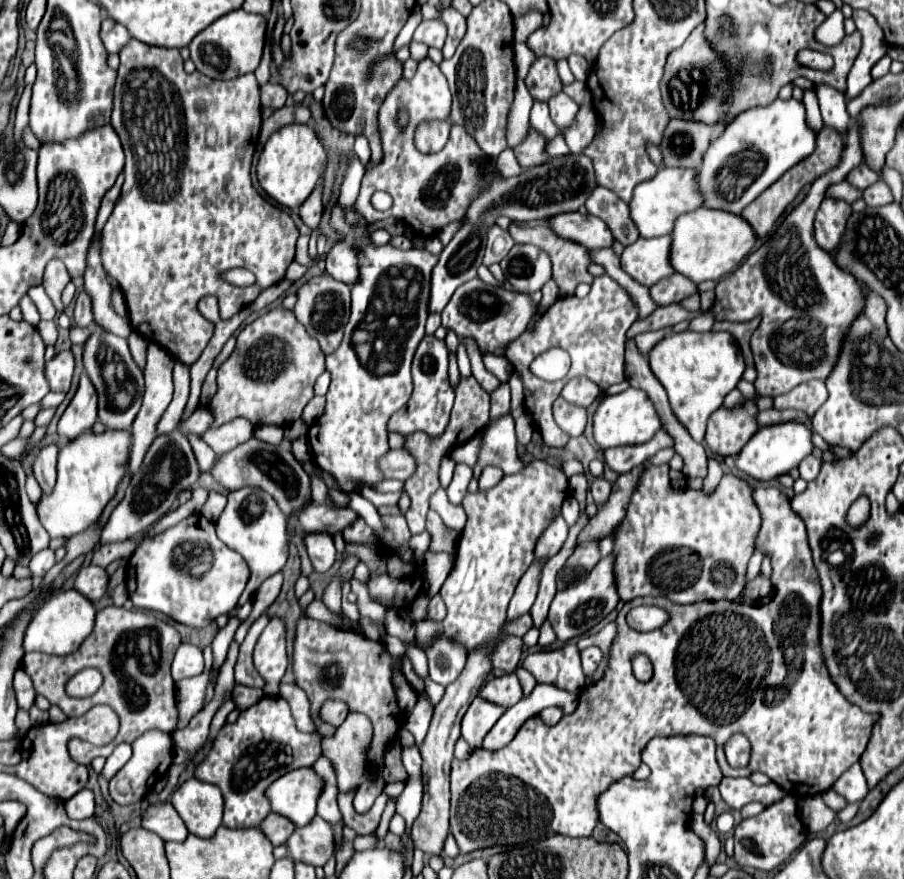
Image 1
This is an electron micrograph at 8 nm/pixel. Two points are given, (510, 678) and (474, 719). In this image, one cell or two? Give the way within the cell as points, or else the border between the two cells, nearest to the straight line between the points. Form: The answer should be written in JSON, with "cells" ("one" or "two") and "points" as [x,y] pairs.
{"cells":"two","points":[[478,696],[486,699],[486,701],[490,701],[490,703],[494,702],[496,705],[499,705],[500,707],[504,706],[507,710]]}

